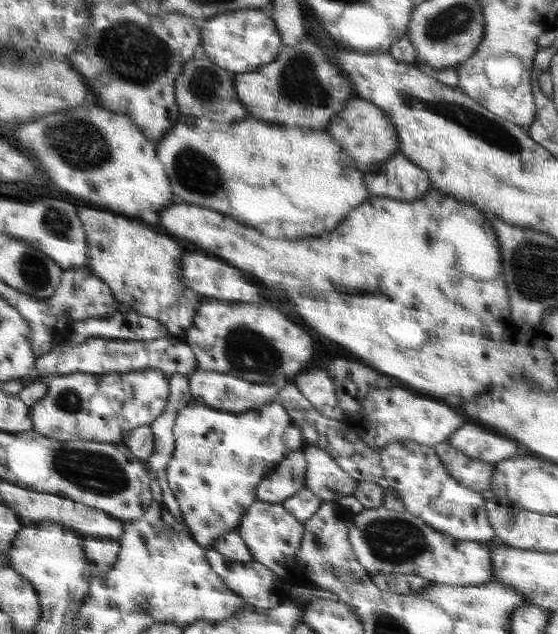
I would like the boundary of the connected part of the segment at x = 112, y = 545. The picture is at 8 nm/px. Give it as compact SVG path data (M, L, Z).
M85 536L85 553L92 564L93 572L108 572L120 556L118 540Z

